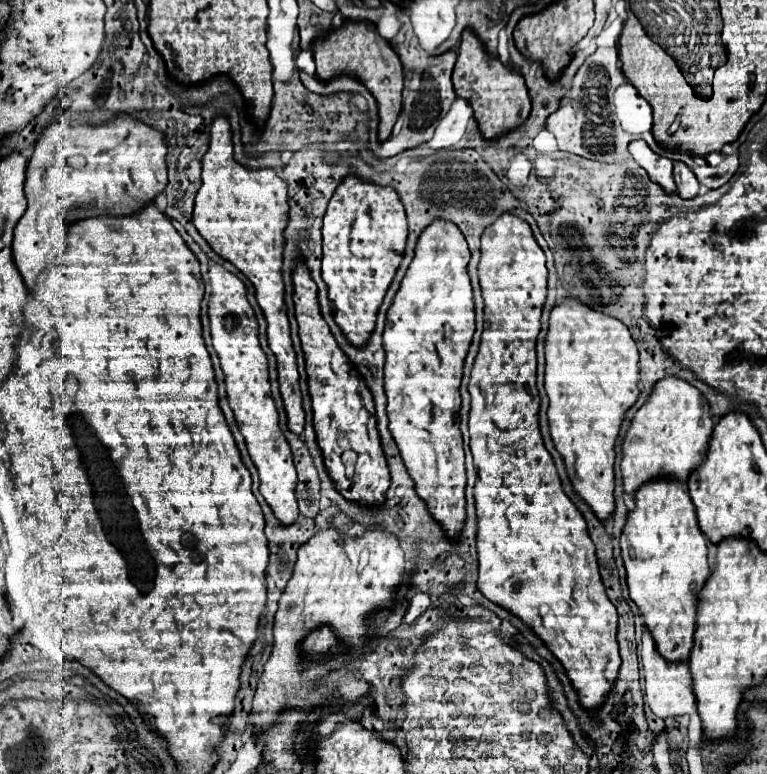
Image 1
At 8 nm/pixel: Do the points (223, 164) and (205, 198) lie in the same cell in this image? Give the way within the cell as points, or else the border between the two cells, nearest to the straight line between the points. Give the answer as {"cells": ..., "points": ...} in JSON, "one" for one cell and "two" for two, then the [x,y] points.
{"cells":"one","points":[[229,165],[227,171],[204,196]]}

